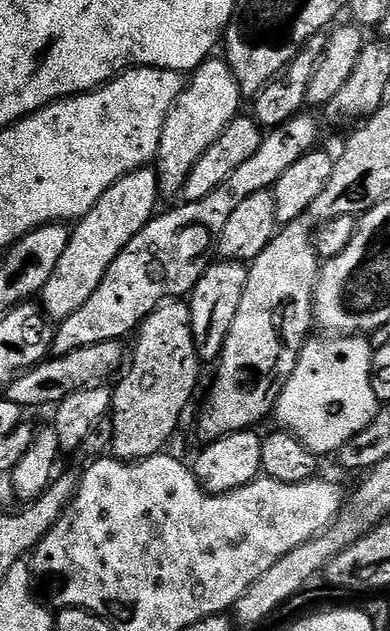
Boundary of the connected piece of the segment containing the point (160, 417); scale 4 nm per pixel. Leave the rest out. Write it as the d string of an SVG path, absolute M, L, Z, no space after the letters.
M169 299L154 309L141 322L134 339L136 345L130 348L130 359L126 371L119 377L120 385L115 385L110 409L110 452L115 459L125 462L158 456L167 449L164 447L168 439L175 434L200 384L202 367L200 355L194 346L190 310L187 303L179 299Z

